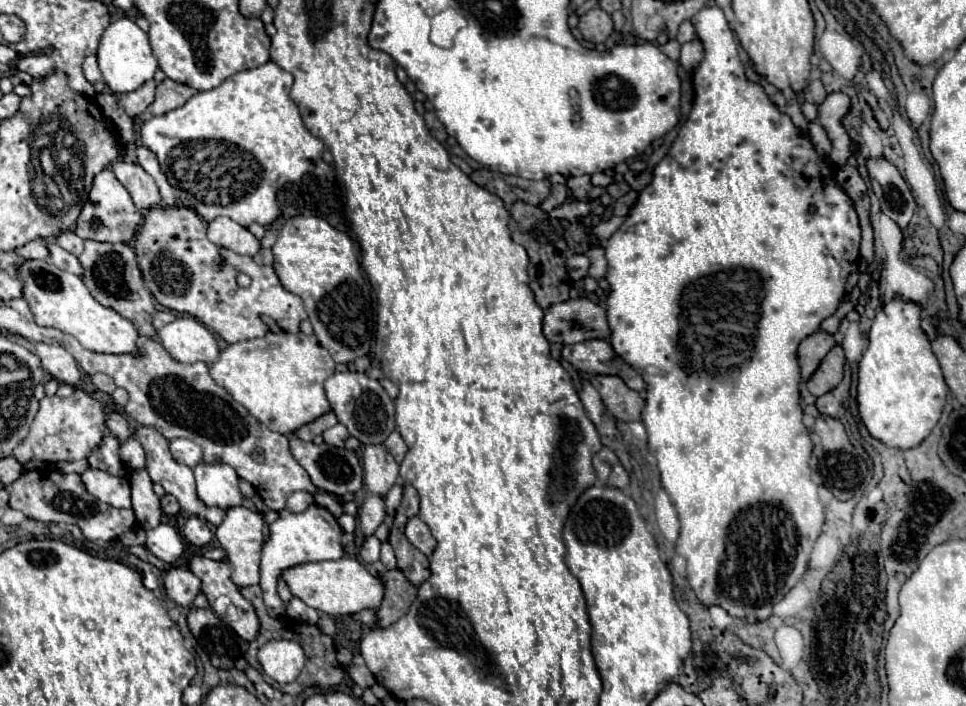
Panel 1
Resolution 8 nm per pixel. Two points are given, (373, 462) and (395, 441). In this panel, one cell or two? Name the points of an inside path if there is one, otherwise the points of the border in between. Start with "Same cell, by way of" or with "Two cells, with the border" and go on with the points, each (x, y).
Two cells, with the border (384, 443), (384, 446), (388, 449), (388, 452), (390, 452), (390, 454), (394, 457), (394, 460), (396, 460), (396, 462), (399, 465)

